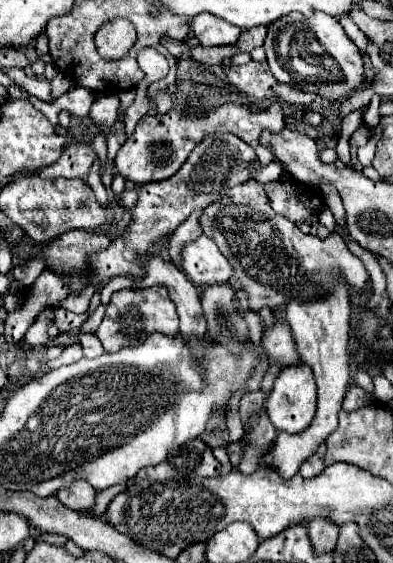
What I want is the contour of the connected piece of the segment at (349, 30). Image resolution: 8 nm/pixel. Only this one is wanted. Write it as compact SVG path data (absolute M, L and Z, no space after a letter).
M343 17L343 19L339 19L339 23L341 23L341 27L345 29L345 33L347 33L347 37L361 49L361 53L363 55L367 55L367 37L363 35L363 31L349 19L349 17Z

